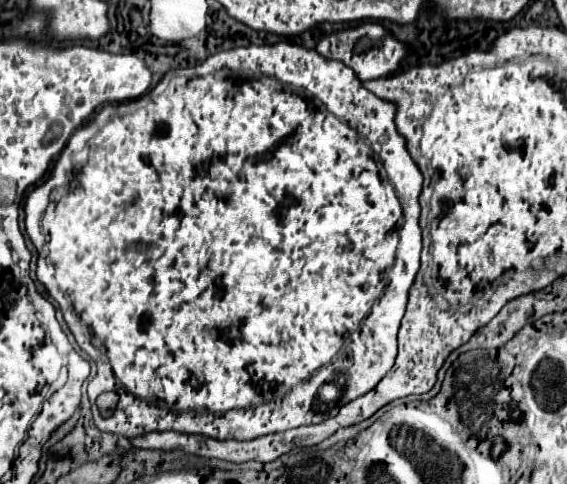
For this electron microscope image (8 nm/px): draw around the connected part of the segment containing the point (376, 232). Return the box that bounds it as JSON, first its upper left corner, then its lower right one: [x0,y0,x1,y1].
[24,43,422,441]

